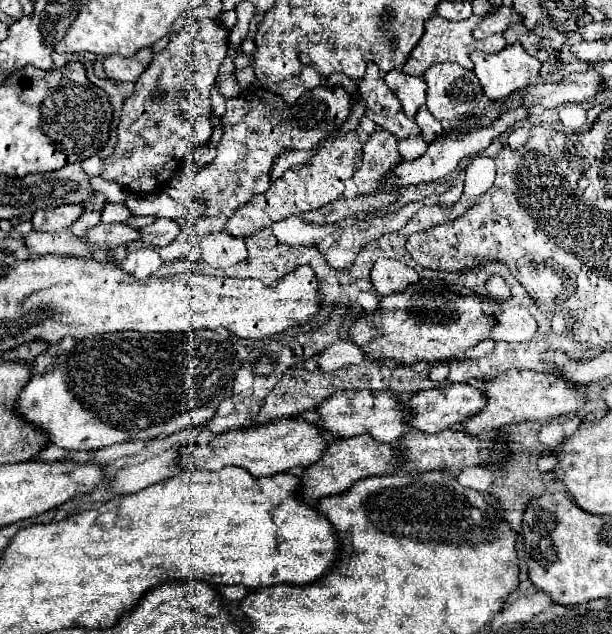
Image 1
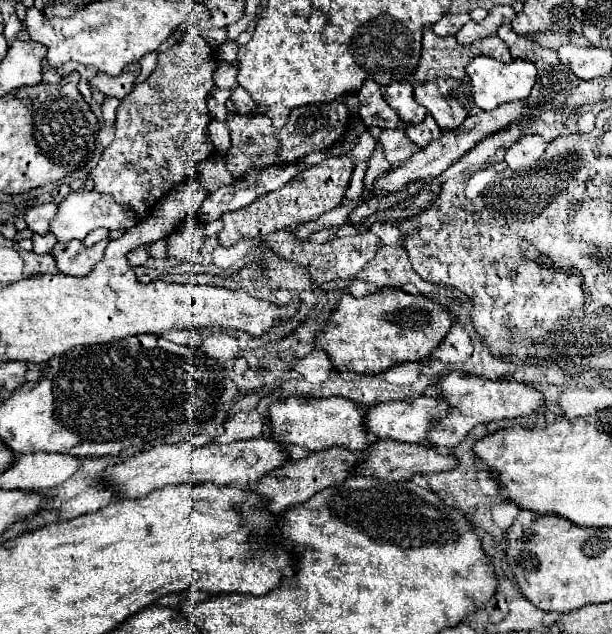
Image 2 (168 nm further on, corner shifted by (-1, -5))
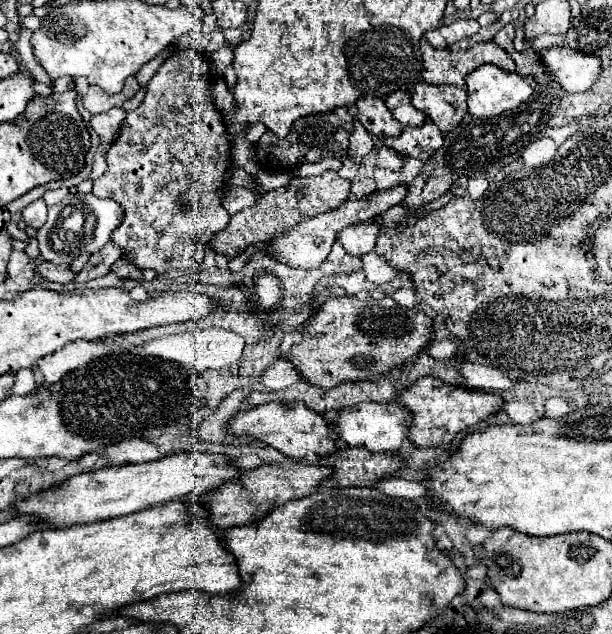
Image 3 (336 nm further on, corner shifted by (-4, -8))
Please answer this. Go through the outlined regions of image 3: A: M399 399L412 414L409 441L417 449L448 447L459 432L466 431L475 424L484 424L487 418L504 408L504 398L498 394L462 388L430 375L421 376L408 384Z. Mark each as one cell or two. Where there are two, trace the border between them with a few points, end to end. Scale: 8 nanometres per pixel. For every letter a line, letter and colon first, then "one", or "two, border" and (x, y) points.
A: one

